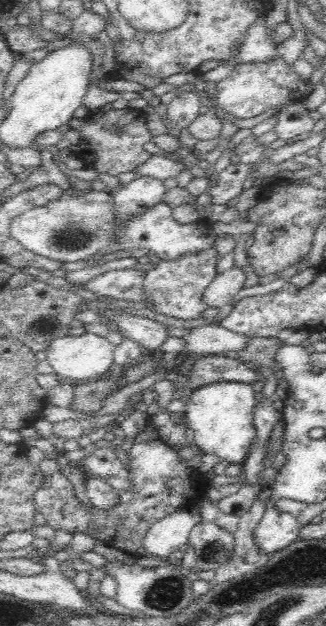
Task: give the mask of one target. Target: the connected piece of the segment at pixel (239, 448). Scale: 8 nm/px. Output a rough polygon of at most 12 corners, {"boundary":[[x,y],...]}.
{"boundary":[[250,384],[196,390],[193,443],[241,466],[256,436]]}

